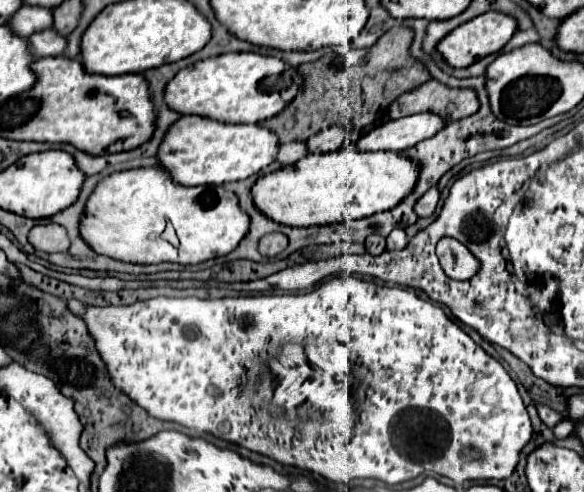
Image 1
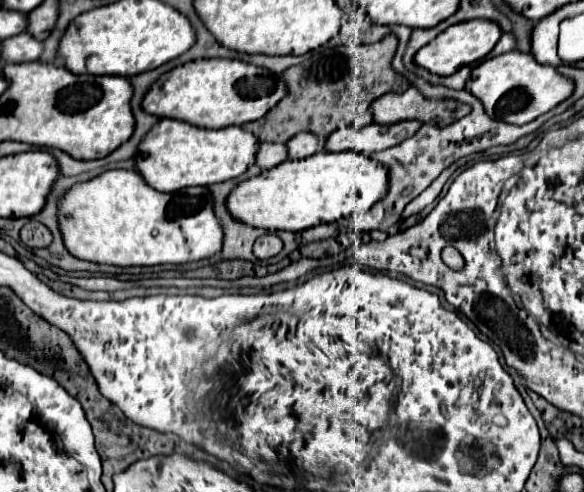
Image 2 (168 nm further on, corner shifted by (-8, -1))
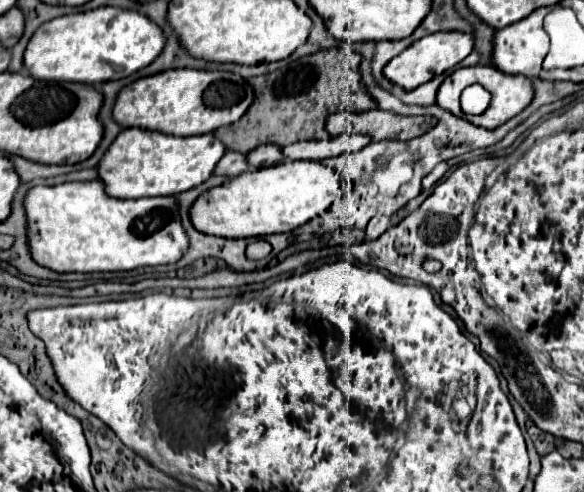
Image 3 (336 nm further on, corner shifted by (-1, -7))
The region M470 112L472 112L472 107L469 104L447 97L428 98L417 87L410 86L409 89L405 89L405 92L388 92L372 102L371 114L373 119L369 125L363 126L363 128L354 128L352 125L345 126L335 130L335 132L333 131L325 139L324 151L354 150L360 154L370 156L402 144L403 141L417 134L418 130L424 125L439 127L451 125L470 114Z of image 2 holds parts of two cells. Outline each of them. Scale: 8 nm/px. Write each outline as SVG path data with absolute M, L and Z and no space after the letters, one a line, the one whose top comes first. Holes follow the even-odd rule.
M410 86L405 92L388 92L381 96L375 102L372 102L371 114L373 116L372 123L391 125L402 120L418 120L424 122L424 125L436 125L439 127L451 125L453 122L472 112L469 104L449 99L447 97L428 98L419 91L417 87Z
M415 119L402 120L391 125L369 123L363 128L345 126L326 137L324 151L354 150L370 156L402 144L403 141L417 134L422 127L424 127L424 122Z

